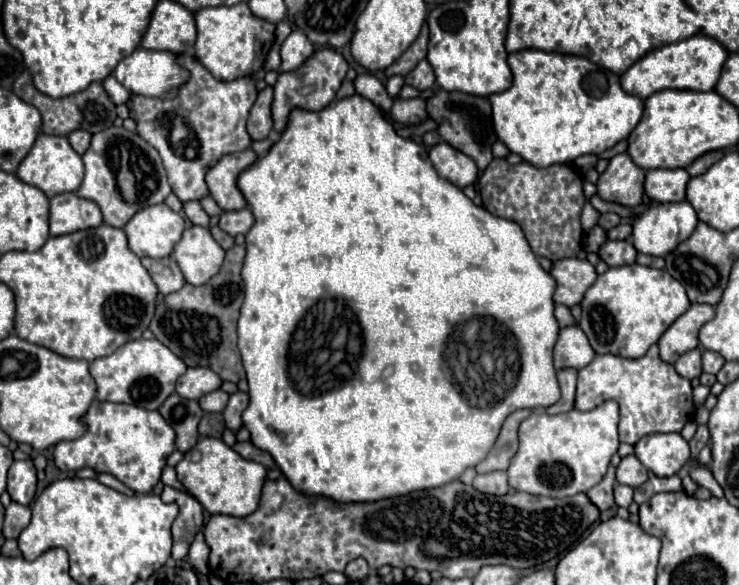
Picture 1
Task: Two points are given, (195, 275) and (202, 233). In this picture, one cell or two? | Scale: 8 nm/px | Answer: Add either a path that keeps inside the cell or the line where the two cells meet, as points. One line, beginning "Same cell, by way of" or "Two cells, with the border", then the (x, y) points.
Same cell, by way of (179, 255), (188, 246)

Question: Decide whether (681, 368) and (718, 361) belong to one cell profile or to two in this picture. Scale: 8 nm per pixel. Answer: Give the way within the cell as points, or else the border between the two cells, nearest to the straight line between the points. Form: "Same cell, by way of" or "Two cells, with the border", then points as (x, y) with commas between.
Two cells, with the border (702, 349), (701, 362), (703, 372)

